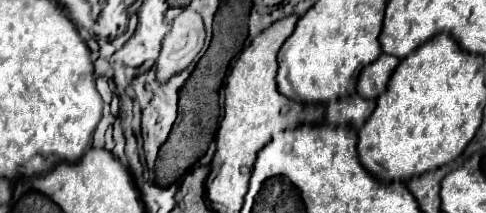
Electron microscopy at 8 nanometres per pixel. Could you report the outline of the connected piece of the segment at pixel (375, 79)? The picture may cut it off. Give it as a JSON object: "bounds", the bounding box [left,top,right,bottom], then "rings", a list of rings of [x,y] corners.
{"bounds":[356,53,400,99],"rings":[[[382,53],[374,63],[366,65],[366,67],[362,69],[362,73],[360,73],[360,77],[358,77],[356,91],[358,91],[362,97],[376,99],[376,97],[384,91],[390,75],[392,75],[394,69],[398,67],[398,63],[400,63],[400,59],[396,59],[394,55]]]}

